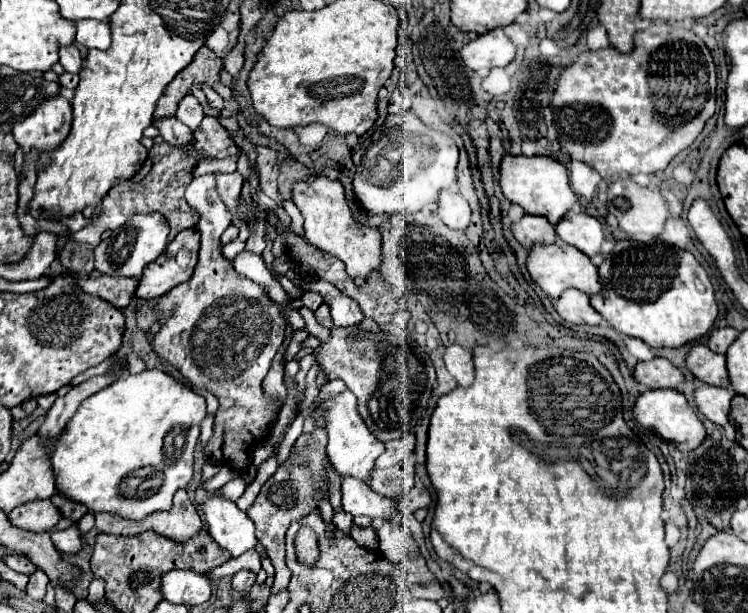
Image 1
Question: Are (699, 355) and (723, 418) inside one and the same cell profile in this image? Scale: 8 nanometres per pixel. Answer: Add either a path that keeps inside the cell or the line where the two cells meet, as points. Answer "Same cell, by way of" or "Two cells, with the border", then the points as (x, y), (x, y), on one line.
Two cells, with the border (698, 384), (705, 384), (722, 388), (726, 387), (731, 389)

